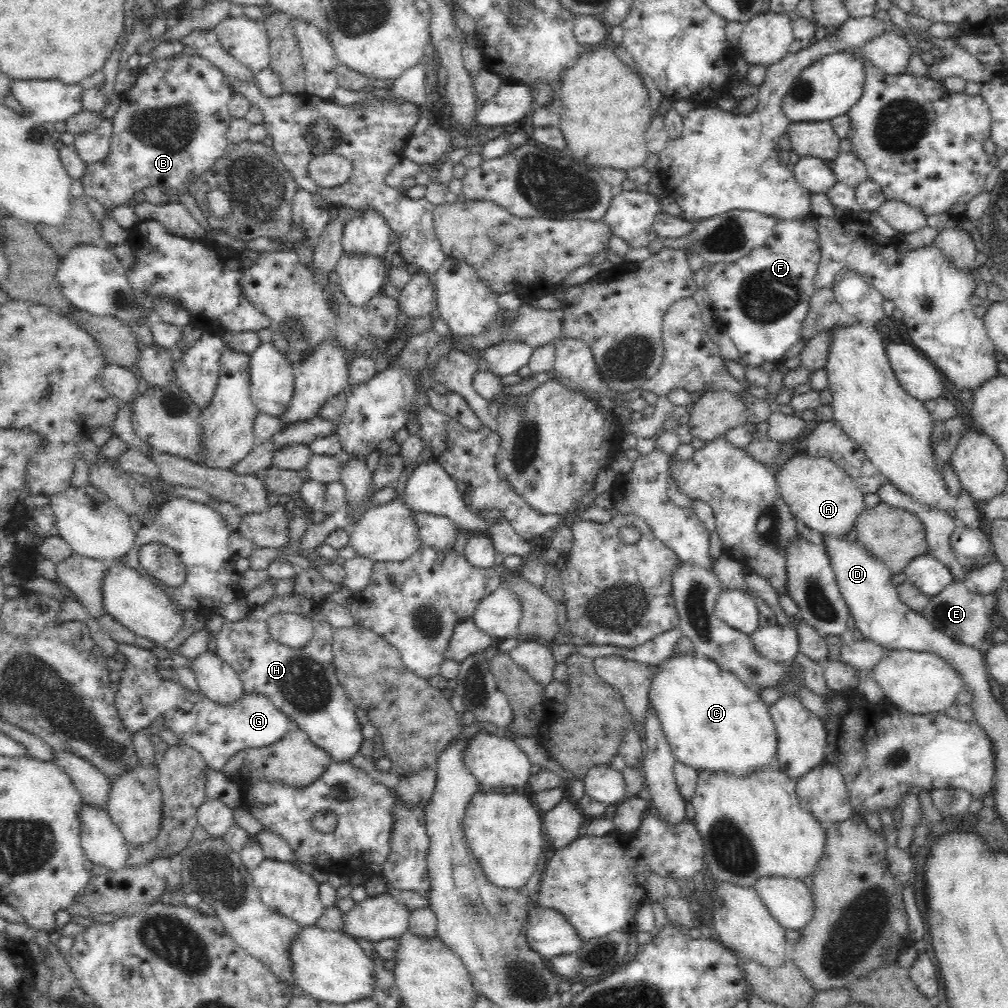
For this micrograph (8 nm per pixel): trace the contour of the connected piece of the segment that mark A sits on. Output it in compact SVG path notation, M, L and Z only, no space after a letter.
M797 452L788 457L773 473L778 494L792 514L798 516L808 528L823 535L847 535L865 508L865 492L858 488L846 470L834 464L828 457L811 457Z

